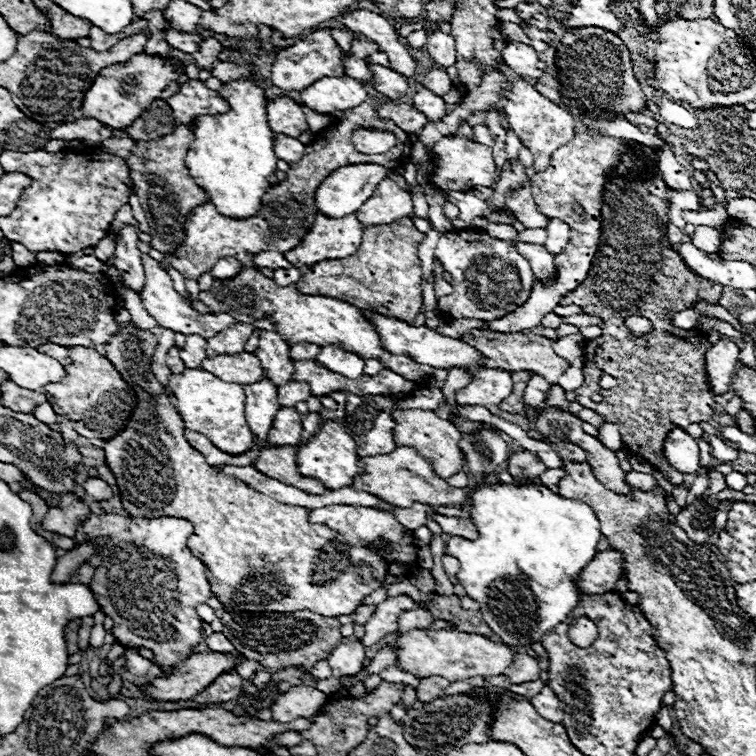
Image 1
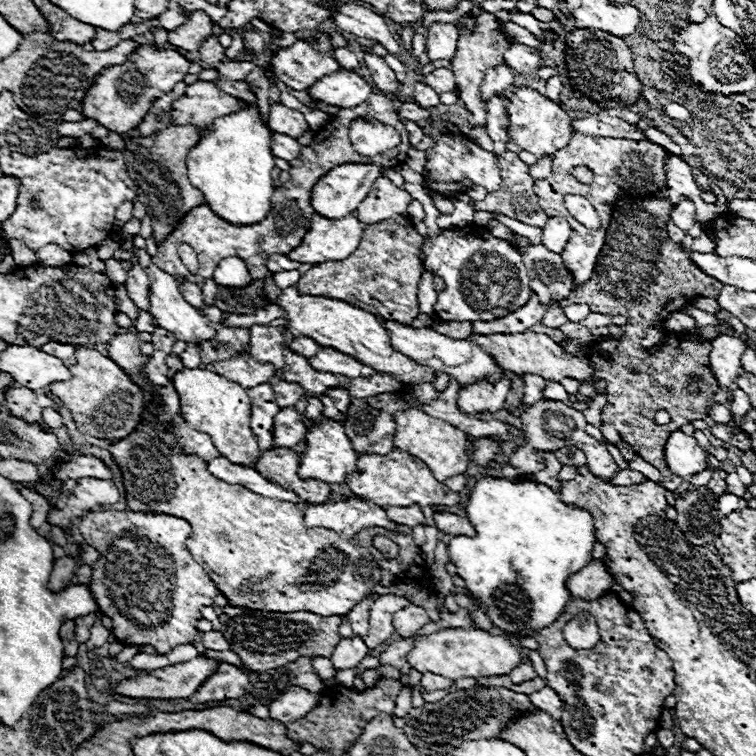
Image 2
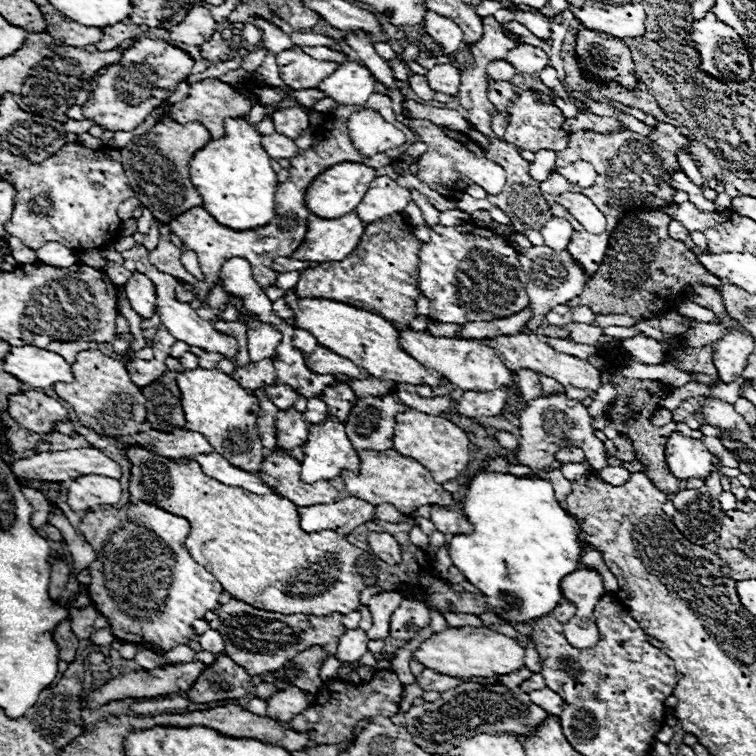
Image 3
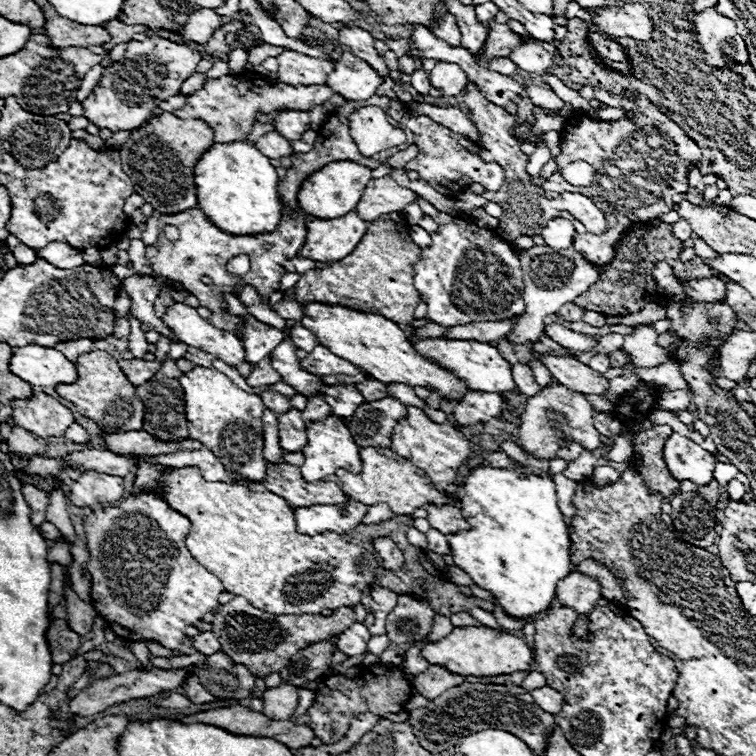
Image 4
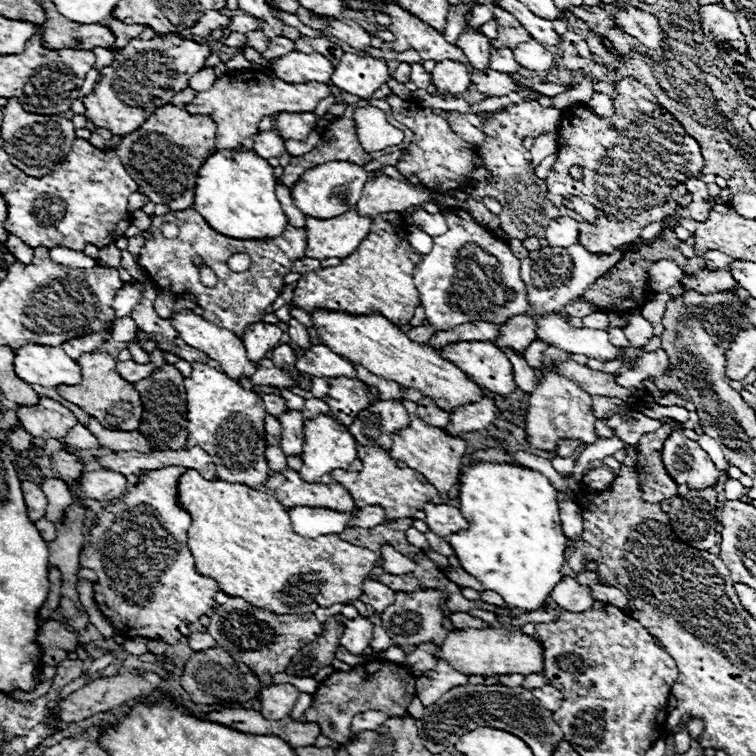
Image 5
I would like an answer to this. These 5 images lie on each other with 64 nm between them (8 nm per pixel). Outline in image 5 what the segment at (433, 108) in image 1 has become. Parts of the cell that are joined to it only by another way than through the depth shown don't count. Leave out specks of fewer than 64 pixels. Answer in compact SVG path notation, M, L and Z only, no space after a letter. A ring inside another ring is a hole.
M412 62L410 64L410 80L418 86L418 88L428 88L430 86L430 74L424 70L424 66L422 64L416 64L416 62Z

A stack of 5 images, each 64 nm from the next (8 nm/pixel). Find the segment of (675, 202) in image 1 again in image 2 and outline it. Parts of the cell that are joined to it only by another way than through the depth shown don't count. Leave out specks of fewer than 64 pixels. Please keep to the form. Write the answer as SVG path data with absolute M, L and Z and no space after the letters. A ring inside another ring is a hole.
M686 198L686 200L678 202L678 204L674 204L674 210L676 210L676 212L672 214L672 218L676 218L678 224L680 224L680 220L682 220L682 224L680 224L682 230L690 230L690 228L694 226L694 214L696 214L694 204Z

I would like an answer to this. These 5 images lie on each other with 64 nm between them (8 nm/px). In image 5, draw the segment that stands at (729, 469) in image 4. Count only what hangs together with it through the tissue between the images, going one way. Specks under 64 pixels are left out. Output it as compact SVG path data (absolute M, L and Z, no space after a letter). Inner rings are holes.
M700 434L700 436L698 436L698 444L712 456L712 462L718 466L718 470L720 470L720 472L726 472L726 468L728 468L730 464L724 460L720 446L718 446L708 434Z

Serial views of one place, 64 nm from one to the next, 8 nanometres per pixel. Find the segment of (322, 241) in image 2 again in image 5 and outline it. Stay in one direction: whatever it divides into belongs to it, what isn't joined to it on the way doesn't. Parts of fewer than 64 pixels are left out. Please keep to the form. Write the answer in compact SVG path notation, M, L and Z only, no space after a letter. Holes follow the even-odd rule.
M350 210L342 216L320 220L306 216L306 256L308 258L346 258L350 256L358 244L370 232L372 220L366 216L358 216L356 210Z

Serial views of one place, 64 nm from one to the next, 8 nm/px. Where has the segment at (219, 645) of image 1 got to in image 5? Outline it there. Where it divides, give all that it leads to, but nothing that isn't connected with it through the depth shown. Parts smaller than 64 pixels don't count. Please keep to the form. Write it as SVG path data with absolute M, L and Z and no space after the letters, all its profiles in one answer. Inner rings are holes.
M192 632L190 636L188 636L188 646L192 648L192 650L208 650L208 648L212 648L212 646L216 646L216 640L208 634L208 632Z

